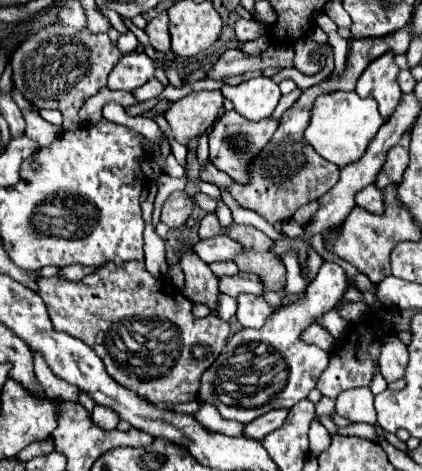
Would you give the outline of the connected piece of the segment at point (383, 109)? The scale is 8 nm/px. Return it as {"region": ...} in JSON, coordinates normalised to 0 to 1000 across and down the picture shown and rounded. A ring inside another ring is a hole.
{"region":[[[910,115],[891,123],[853,161],[844,178],[848,204],[882,204],[900,225],[900,242],[919,259],[929,238],[938,234],[953,195],[938,174],[948,144],[934,136],[934,115]]]}

